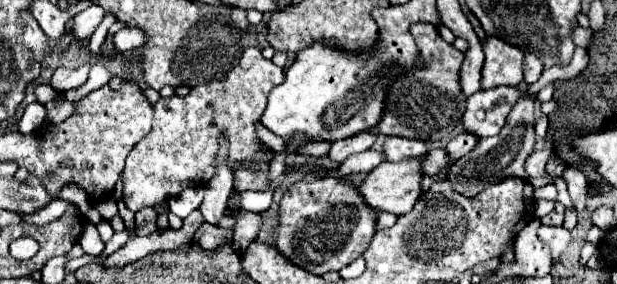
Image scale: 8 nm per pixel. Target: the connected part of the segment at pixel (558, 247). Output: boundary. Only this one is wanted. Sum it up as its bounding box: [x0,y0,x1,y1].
[538,225,572,259]

